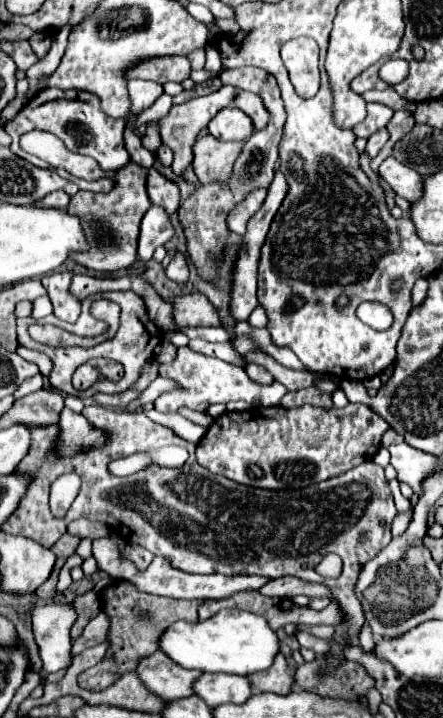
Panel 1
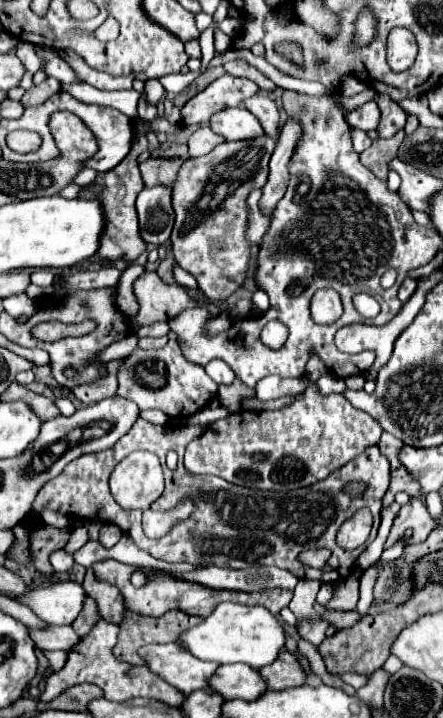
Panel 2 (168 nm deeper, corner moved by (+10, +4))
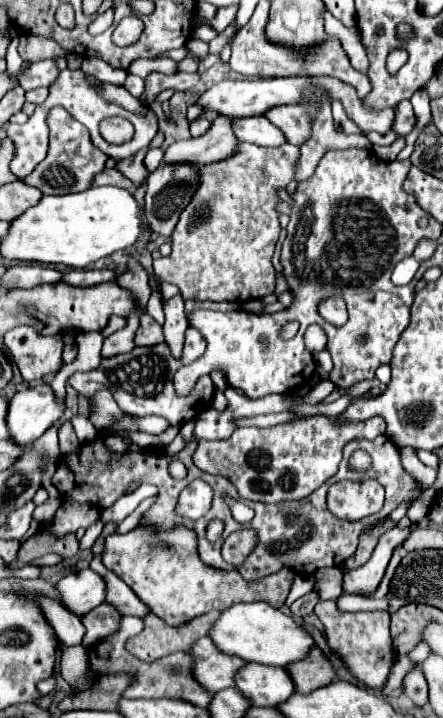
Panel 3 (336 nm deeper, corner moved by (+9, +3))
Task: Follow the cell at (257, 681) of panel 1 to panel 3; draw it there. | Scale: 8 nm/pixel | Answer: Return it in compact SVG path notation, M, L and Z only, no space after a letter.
M312 647L304 659L286 665L286 671L292 677L298 693L308 693L318 687L324 687L336 675L334 667L318 647Z

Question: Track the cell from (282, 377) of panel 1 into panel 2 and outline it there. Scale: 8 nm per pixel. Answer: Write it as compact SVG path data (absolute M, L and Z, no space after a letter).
M311 352L311 358L309 358L309 362L307 362L307 372L305 372L307 380L317 380L323 372L325 372L325 374L329 372L327 366L323 364L323 360L321 360L315 352Z

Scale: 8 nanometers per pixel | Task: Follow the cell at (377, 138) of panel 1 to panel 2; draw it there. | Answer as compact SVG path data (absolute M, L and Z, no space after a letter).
M377 94L375 102L381 110L381 122L377 126L377 132L381 138L393 138L399 130L403 130L407 122L407 112L389 98L389 94Z

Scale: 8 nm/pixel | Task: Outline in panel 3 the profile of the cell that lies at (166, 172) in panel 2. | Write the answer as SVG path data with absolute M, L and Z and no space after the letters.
M218 115L206 135L202 135L198 139L172 143L166 149L162 163L164 165L186 163L192 167L198 167L198 165L202 167L206 163L226 159L226 155L230 155L230 151L234 151L236 145L238 145L238 139L232 133L230 117Z

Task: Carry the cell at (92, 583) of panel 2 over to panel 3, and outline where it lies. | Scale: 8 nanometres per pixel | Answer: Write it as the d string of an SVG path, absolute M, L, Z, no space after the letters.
M94 557L90 563L90 569L96 571L98 575L102 575L104 583L106 583L106 603L114 605L118 609L118 613L122 615L132 615L132 617L144 617L150 609L136 599L134 591L112 571L108 571L102 565L101 557Z

